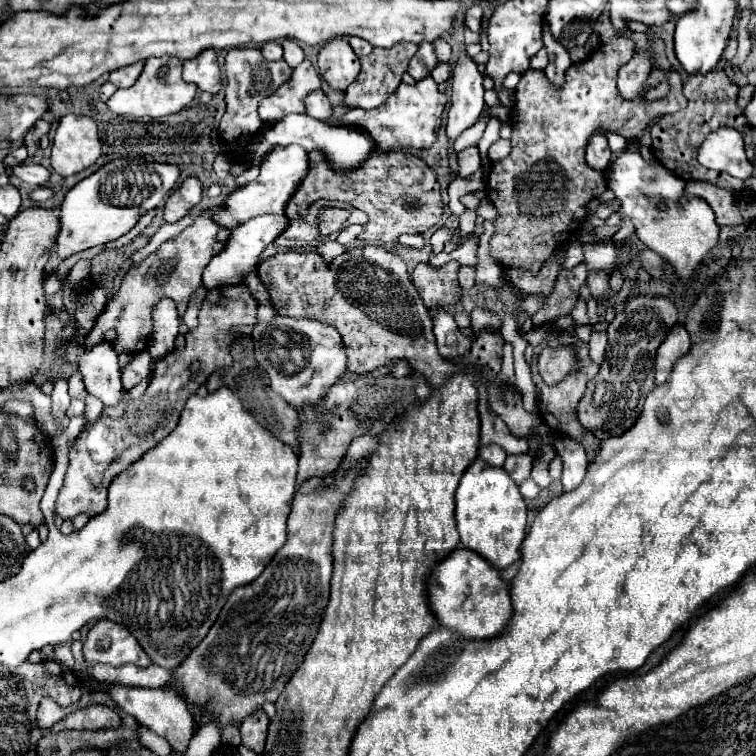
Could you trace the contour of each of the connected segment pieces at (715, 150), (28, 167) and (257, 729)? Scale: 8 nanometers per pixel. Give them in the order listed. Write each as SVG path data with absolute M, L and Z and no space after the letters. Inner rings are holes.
M720 128L720 130L712 132L712 136L706 138L704 144L700 146L698 162L704 162L706 168L718 168L718 170L722 170L734 178L740 178L740 180L748 180L752 176L752 170L754 170L754 166L746 158L742 136L734 128Z
M22 162L22 164L14 164L10 166L10 174L26 184L46 184L48 182L48 176L50 172L40 166L40 164L34 164L34 162Z
M254 712L252 716L246 716L240 724L240 734L242 734L242 744L256 754L262 754L264 750L264 740L268 736L268 716L264 712Z

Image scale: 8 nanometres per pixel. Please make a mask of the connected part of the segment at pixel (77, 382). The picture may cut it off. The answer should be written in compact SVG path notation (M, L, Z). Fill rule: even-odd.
M76 370L72 376L70 376L70 398L80 398L80 400L84 400L86 396L88 396L88 392L86 392L86 388L84 388L84 382L82 382L82 374L80 374L80 370Z

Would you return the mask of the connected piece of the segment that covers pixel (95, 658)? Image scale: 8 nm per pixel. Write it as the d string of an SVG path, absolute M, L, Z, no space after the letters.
M108 618L98 620L90 628L84 644L84 658L88 662L102 662L112 666L132 662L140 668L146 668L152 664L138 640L134 640L134 636L130 636L122 624L114 624Z

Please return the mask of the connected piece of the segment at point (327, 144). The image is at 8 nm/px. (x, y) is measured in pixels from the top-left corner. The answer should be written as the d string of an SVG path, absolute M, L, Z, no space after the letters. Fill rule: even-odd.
M294 114L294 116L286 116L286 120L282 120L282 124L274 124L274 128L264 128L262 136L258 136L258 140L254 140L254 144L250 146L250 160L242 162L242 166L258 166L258 160L262 160L262 156L276 144L280 144L280 146L298 144L306 152L320 150L324 154L326 162L330 164L330 168L338 174L354 172L374 152L374 140L370 140L370 134L362 132L362 128L358 128L358 126L332 126L328 122L310 118L308 114Z

